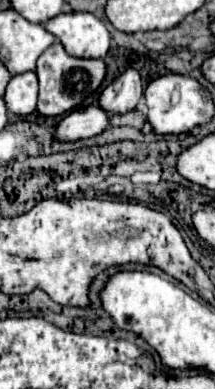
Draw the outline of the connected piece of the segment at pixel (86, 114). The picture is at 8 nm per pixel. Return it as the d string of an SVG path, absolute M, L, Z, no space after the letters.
M98 104L88 106L84 110L70 112L58 124L58 140L80 140L102 134L110 126L110 114L102 110Z

